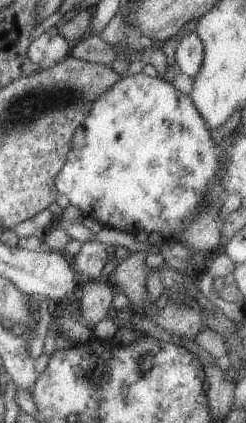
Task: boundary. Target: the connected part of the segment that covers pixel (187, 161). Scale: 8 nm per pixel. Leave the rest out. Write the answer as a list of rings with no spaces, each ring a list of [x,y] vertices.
[[[130,74],[118,79],[108,90],[105,90],[93,103],[90,104],[90,110],[85,119],[77,126],[73,132],[70,141],[70,150],[66,155],[65,163],[58,171],[54,179],[54,188],[58,195],[68,199],[70,205],[81,210],[84,217],[89,217],[98,221],[102,226],[121,230],[125,233],[137,235],[139,232],[159,232],[161,238],[175,240],[178,232],[188,225],[193,217],[196,217],[196,207],[202,201],[206,187],[216,178],[218,170],[218,154],[215,154],[217,146],[211,141],[209,130],[202,122],[201,116],[193,107],[187,94],[177,91],[169,81],[162,77],[156,76],[151,78],[145,74]]]

